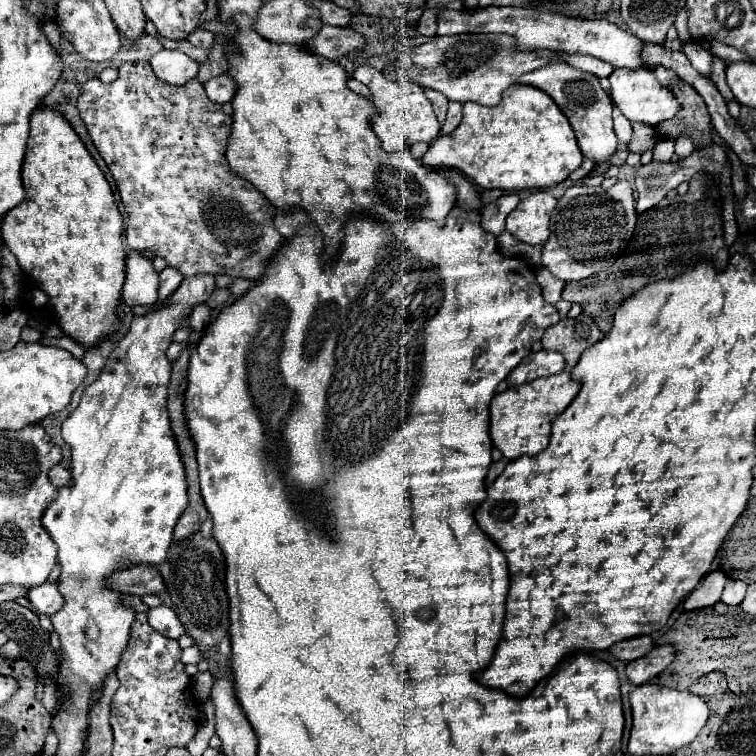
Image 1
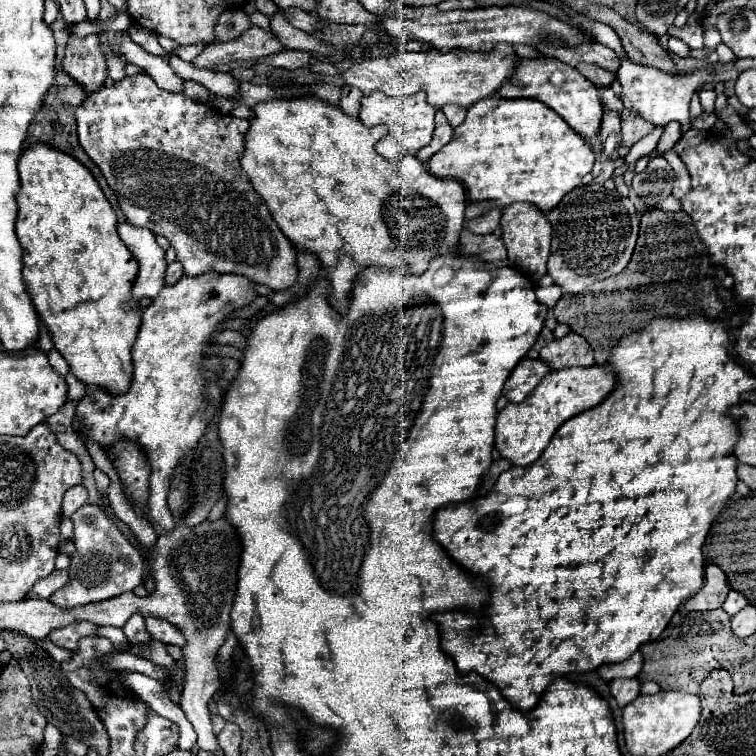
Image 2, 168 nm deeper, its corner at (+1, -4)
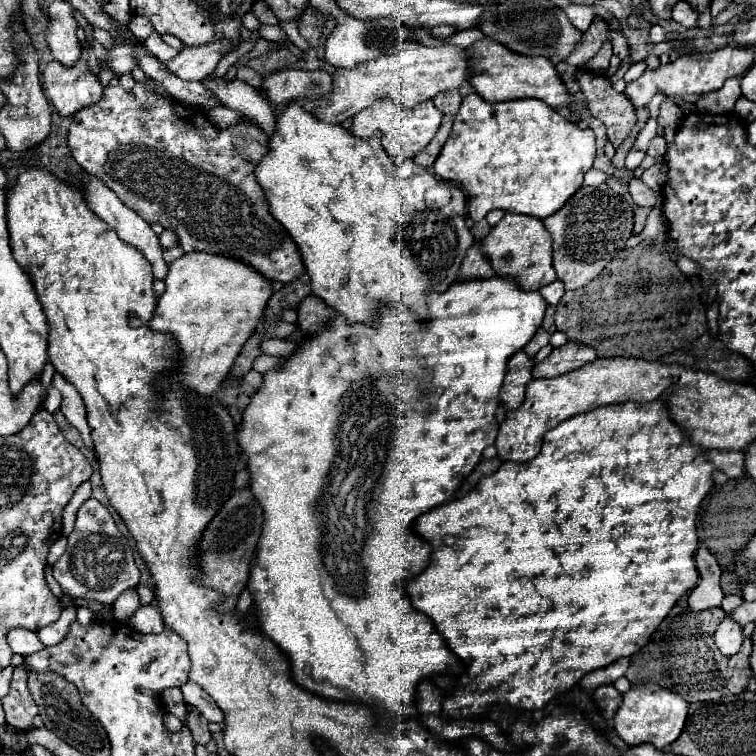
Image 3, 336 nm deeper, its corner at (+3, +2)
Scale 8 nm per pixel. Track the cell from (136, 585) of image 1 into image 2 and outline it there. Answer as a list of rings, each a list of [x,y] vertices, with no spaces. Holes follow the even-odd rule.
[[[55,569],[51,575],[47,575],[47,577],[43,577],[43,579],[39,579],[35,583],[35,587],[31,589],[29,597],[33,597],[33,599],[49,599],[57,589],[67,585],[67,581],[69,581],[67,569],[61,569],[61,571]]]

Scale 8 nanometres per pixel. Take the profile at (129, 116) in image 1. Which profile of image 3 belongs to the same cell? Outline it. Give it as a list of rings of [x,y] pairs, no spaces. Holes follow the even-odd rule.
[[[143,81],[143,83],[135,83],[135,87],[127,93],[121,85],[117,87],[105,87],[103,91],[103,97],[99,103],[95,105],[89,105],[89,107],[83,107],[81,111],[77,111],[73,115],[73,123],[69,127],[69,149],[71,149],[71,155],[75,157],[75,161],[91,175],[99,177],[111,191],[115,191],[115,195],[123,201],[123,205],[127,205],[129,209],[133,209],[139,217],[143,217],[147,223],[159,223],[163,225],[165,229],[173,231],[179,239],[179,245],[185,253],[191,253],[191,251],[205,251],[205,253],[213,253],[213,255],[225,255],[225,257],[231,257],[231,259],[237,259],[237,261],[243,261],[245,265],[251,265],[255,271],[259,271],[265,279],[269,281],[281,281],[281,283],[287,283],[287,281],[293,281],[295,277],[303,275],[305,271],[305,265],[303,265],[303,259],[301,259],[301,253],[297,249],[297,245],[293,243],[293,239],[289,237],[289,233],[283,229],[283,225],[271,217],[269,213],[269,203],[265,199],[265,193],[261,189],[261,185],[257,183],[255,175],[253,175],[253,169],[255,165],[261,161],[261,157],[267,153],[267,135],[265,131],[253,123],[253,121],[245,121],[241,119],[241,123],[237,125],[231,125],[231,127],[225,127],[225,129],[219,129],[215,127],[207,115],[203,115],[199,109],[193,109],[193,107],[185,107],[177,101],[171,101],[169,97],[163,97],[161,93],[157,93],[153,89],[153,83],[151,81]]]

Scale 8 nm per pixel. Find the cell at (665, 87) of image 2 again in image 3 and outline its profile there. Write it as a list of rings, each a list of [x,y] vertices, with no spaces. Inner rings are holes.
[[[723,47],[707,53],[681,55],[667,65],[659,65],[657,69],[645,69],[645,73],[639,79],[627,83],[625,95],[635,107],[647,107],[657,93],[663,93],[663,97],[667,99],[683,99],[685,95],[693,93],[717,91],[723,87],[727,77],[743,75],[751,67],[751,63],[753,63],[753,49],[743,49],[743,47]]]

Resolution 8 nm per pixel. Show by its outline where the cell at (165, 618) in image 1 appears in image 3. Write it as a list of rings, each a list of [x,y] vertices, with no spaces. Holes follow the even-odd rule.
[[[141,605],[137,613],[129,619],[129,623],[139,631],[139,633],[161,633],[165,629],[163,619],[159,609],[151,605]]]

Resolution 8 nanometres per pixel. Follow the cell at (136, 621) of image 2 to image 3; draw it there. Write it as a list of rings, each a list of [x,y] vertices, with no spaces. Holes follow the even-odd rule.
[[[127,589],[127,593],[121,593],[119,597],[117,597],[117,601],[113,603],[113,615],[115,615],[115,619],[123,619],[123,621],[127,621],[137,609],[139,609],[139,595],[137,595],[137,591],[135,589]]]

